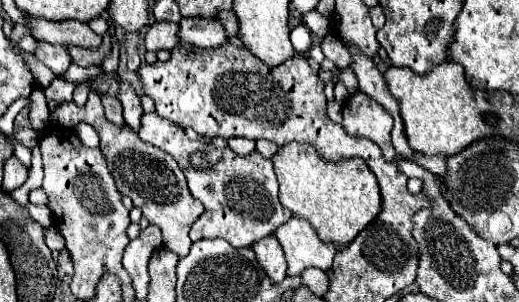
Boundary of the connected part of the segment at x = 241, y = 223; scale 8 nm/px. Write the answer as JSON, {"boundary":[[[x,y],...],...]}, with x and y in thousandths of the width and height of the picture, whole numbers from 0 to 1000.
{"boundary":[[[301,374],[277,381],[277,421],[266,447],[274,467],[328,507],[339,526],[362,593],[370,652],[397,685],[366,758],[370,798],[424,785],[447,818],[482,818],[486,805],[528,778],[528,765],[563,719],[563,699],[543,685],[536,666],[536,599],[524,533],[509,526],[497,500],[462,520],[443,487],[416,493],[385,467],[366,467],[351,421],[304,387]]]}

